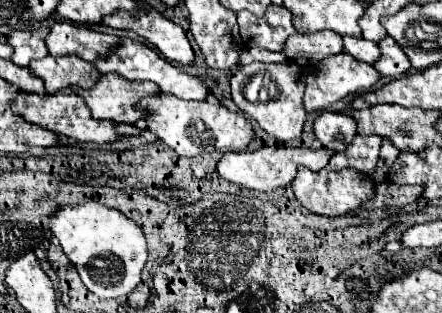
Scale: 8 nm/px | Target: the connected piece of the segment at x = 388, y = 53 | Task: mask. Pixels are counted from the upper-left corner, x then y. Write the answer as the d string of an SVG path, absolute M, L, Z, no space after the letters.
M385 37L383 41L377 43L379 45L379 51L381 51L381 57L373 63L373 67L383 75L383 77L399 77L399 75L405 75L411 65L409 65L409 59L405 57L405 53L401 53L401 47L391 39L391 37Z

